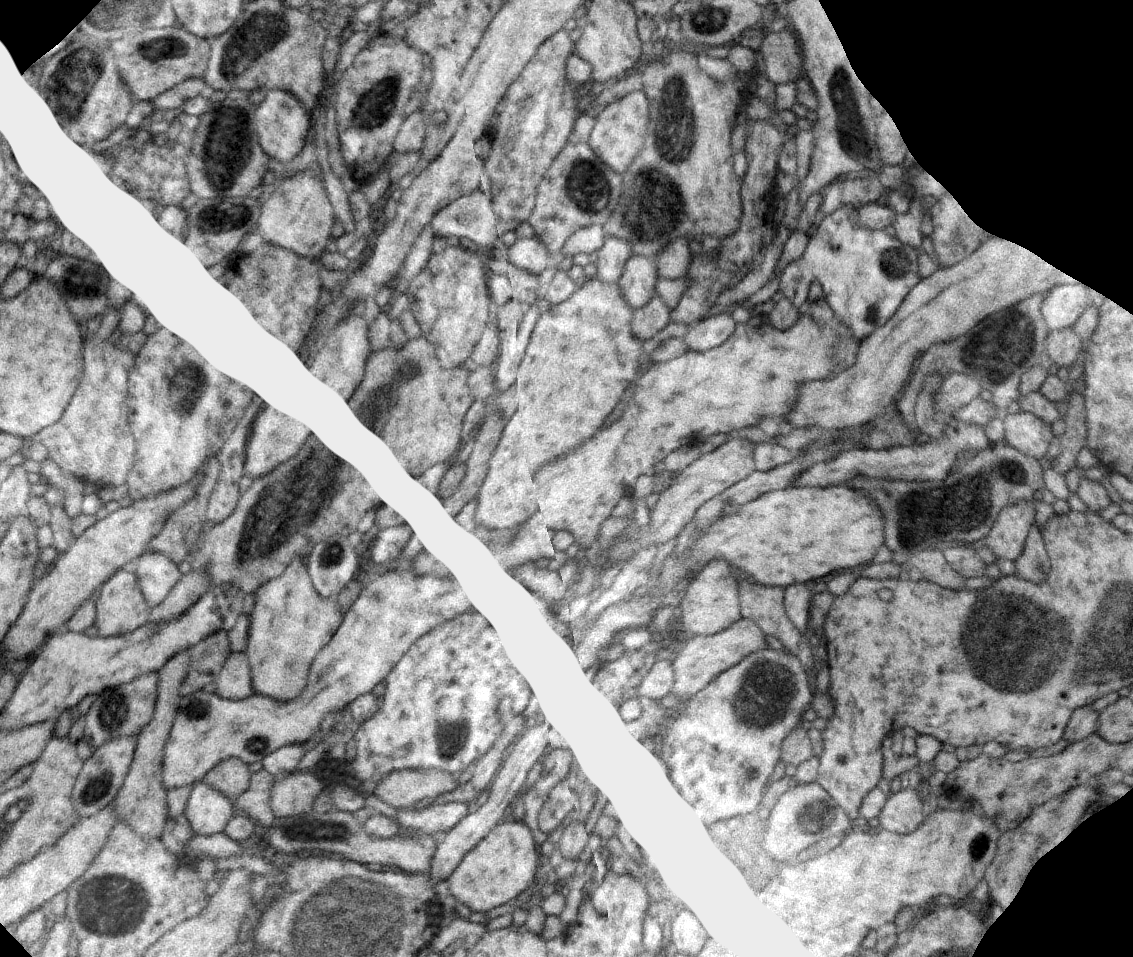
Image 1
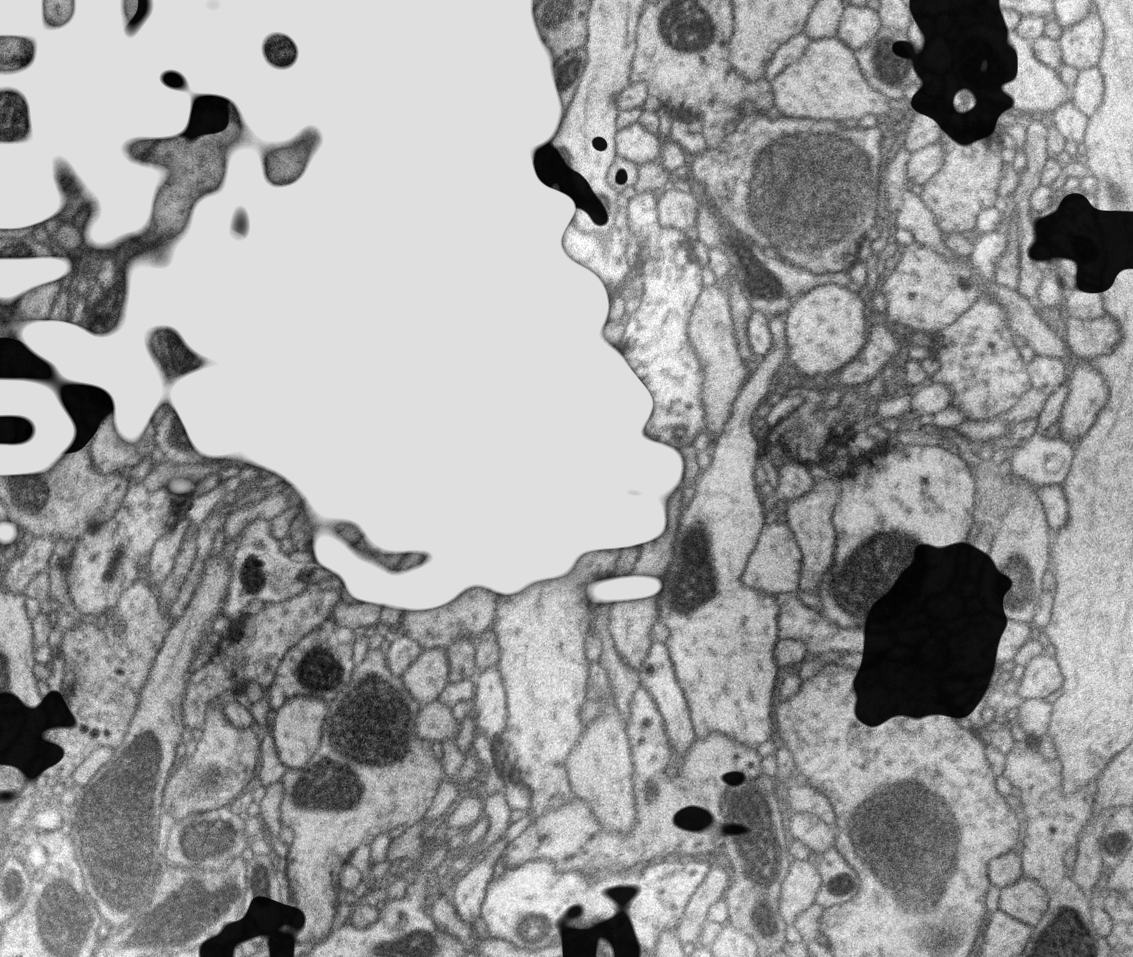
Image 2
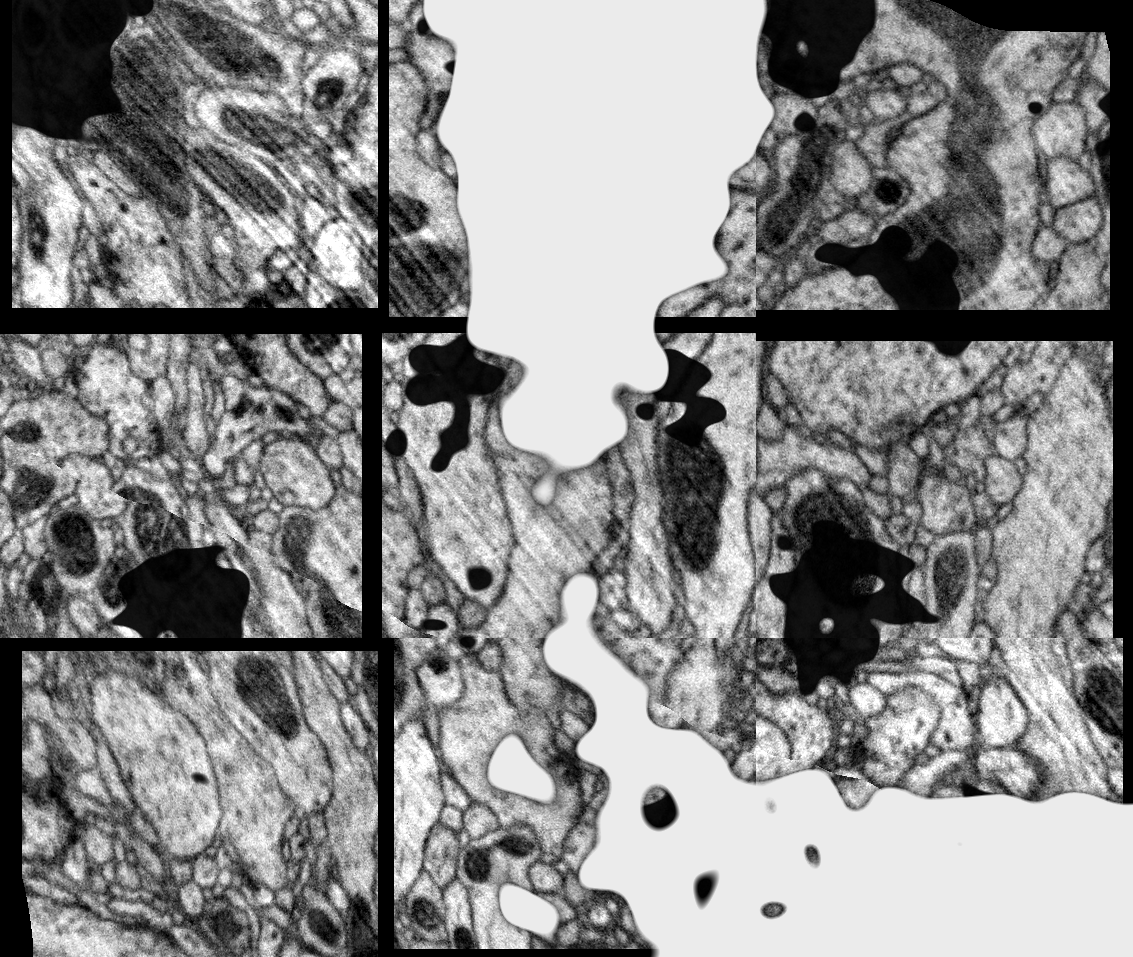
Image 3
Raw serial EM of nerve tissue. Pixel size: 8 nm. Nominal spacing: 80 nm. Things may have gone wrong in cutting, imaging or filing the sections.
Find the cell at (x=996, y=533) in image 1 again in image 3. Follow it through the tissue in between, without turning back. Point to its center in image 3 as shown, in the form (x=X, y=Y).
(x=852, y=174)

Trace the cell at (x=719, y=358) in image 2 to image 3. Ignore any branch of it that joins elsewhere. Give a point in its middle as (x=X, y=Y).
(x=700, y=690)

